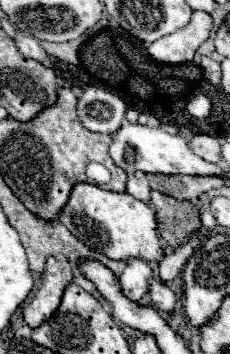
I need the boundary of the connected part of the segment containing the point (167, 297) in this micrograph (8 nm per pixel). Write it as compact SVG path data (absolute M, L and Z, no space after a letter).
M153 279L149 293L151 293L151 301L153 301L155 309L167 311L167 313L173 311L173 307L175 307L175 293L167 285L163 285L161 281Z

